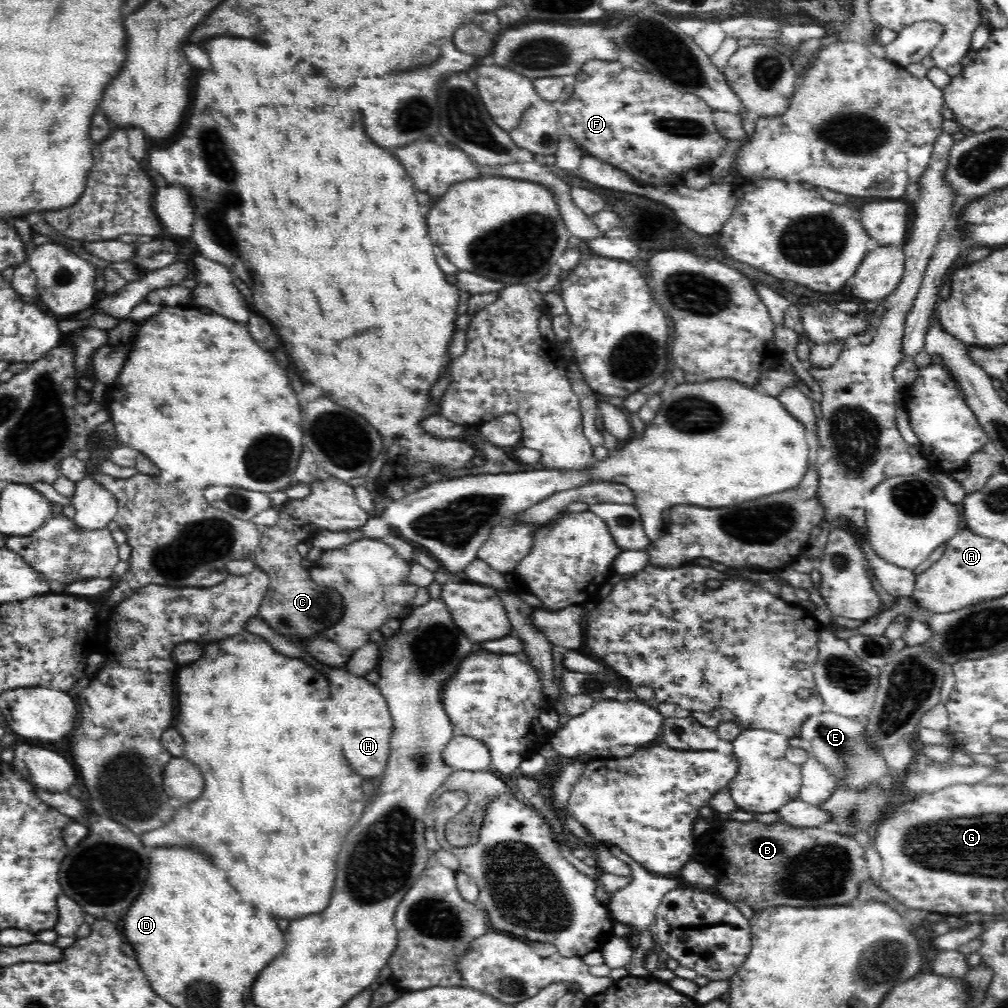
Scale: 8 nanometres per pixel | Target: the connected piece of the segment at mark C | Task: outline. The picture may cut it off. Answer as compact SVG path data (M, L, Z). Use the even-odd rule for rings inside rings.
M321 476L309 486L310 494L308 496L302 499L289 499L282 508L278 509L280 518L278 518L274 526L261 527L262 538L251 557L255 565L266 572L270 580L268 590L258 610L258 617L266 621L270 628L277 633L288 637L296 643L306 642L308 638L320 636L324 630L334 626L342 618L344 611L342 595L332 588L326 589L315 584L310 577L309 568L300 565L303 557L298 553L296 546L300 542L310 541L310 538L320 529L340 531L348 528L358 528L358 526L364 526L373 516L370 512L365 512L360 508L359 501L354 493L354 487L348 486L346 482L338 478L333 477L327 480L325 476Z

